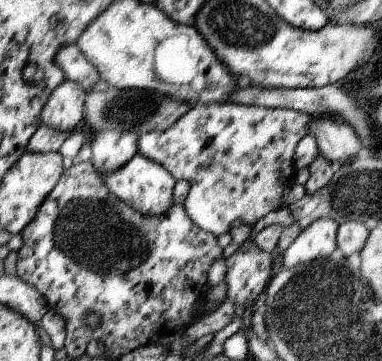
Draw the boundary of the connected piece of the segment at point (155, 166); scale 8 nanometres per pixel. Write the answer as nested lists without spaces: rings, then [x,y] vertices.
[[[139,151],[134,158],[128,160],[128,163],[124,164],[122,168],[118,168],[116,172],[102,174],[101,176],[103,181],[106,182],[106,187],[114,196],[119,197],[130,208],[134,208],[142,214],[162,216],[170,210],[174,203],[175,178],[162,165],[146,156],[142,156]]]

